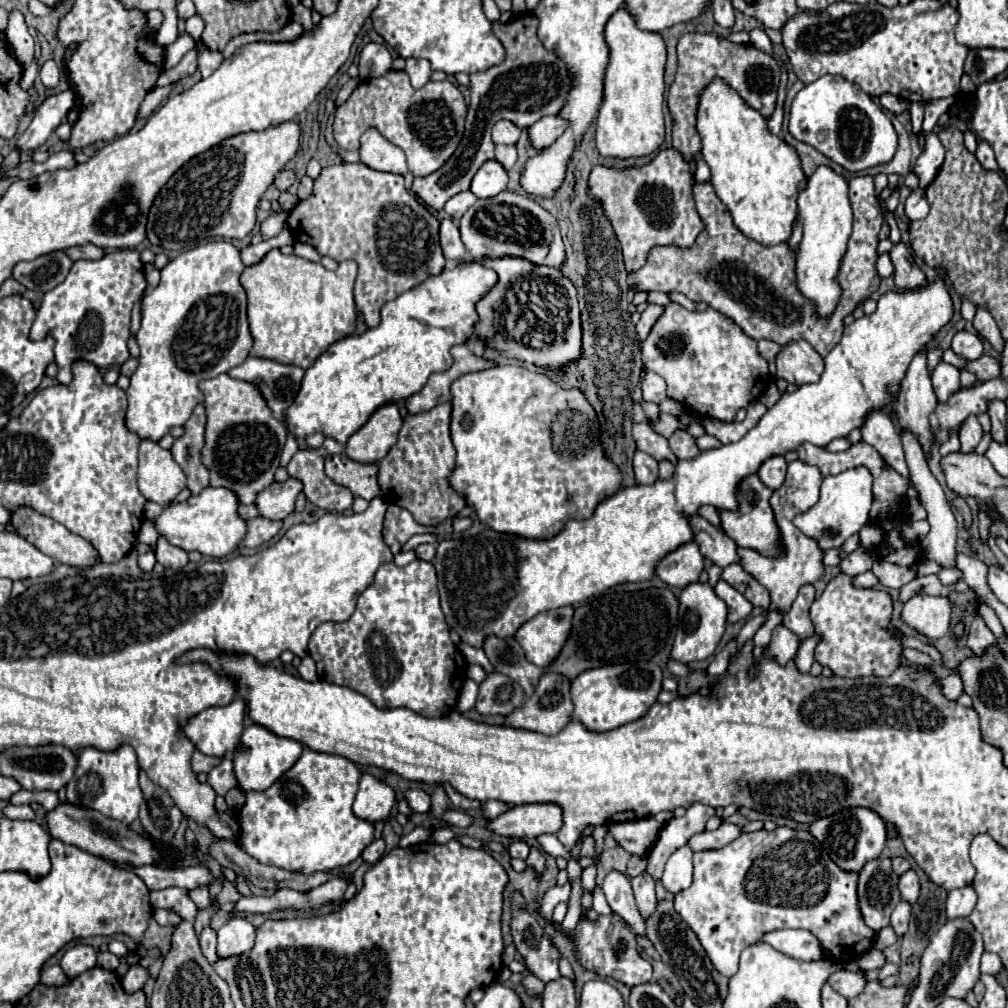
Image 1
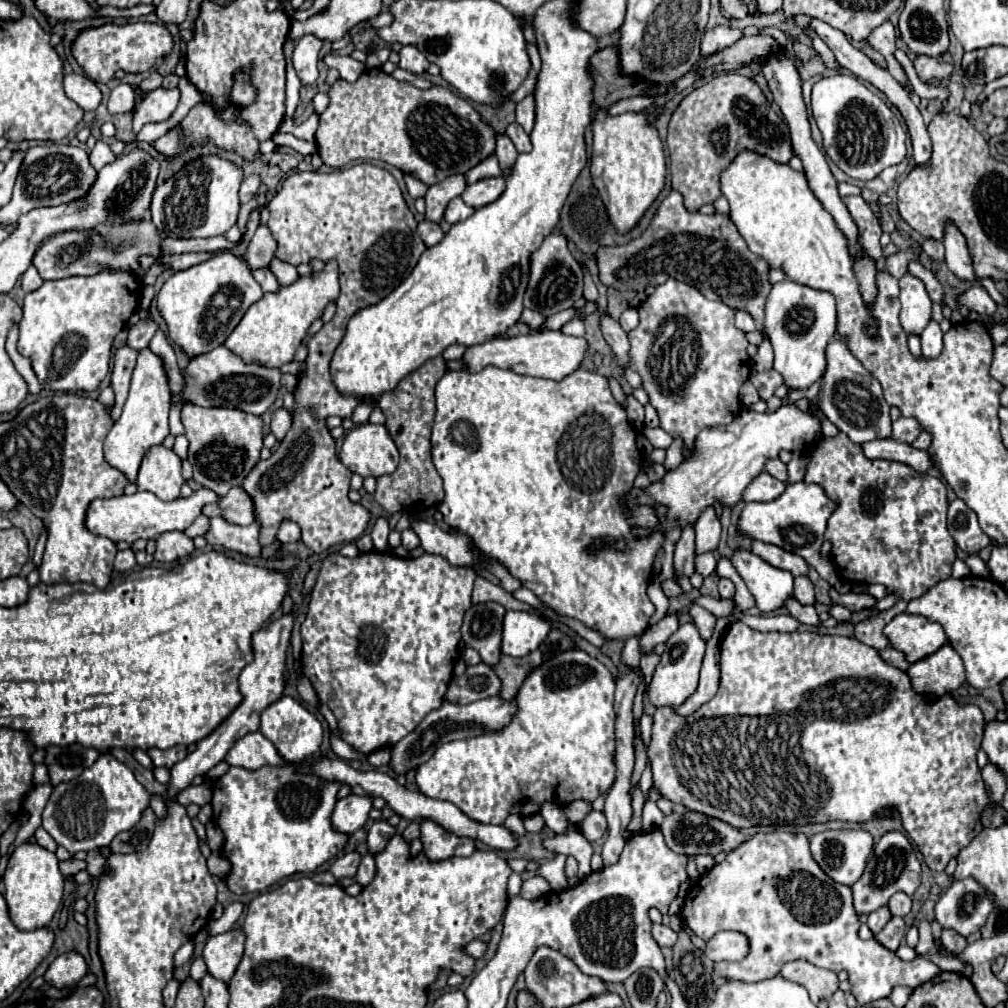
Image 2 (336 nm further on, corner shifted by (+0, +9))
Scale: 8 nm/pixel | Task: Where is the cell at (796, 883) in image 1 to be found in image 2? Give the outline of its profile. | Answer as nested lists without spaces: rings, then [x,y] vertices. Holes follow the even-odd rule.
[[[773,831],[755,833],[753,837],[749,837],[737,849],[727,853],[727,857],[717,863],[709,873],[699,877],[697,885],[693,885],[693,889],[685,897],[681,919],[703,941],[709,941],[715,933],[723,929],[743,931],[749,937],[751,953],[743,961],[733,963],[733,967],[725,969],[727,979],[741,979],[747,983],[761,981],[777,975],[787,961],[805,959],[817,967],[831,969],[835,973],[847,971],[853,995],[857,997],[859,1005],[865,1005],[873,999],[889,997],[895,985],[907,985],[915,989],[939,973],[939,967],[923,957],[915,957],[913,961],[901,961],[893,951],[883,949],[875,939],[859,939],[857,933],[861,927],[861,917],[853,907],[851,887],[835,883],[833,879],[829,879],[829,875],[825,875],[825,871],[809,853],[809,839],[805,833]]]

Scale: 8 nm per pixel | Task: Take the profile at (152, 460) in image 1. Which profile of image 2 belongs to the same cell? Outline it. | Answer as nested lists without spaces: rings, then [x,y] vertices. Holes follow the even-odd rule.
[[[163,445],[151,447],[141,461],[137,487],[139,491],[151,491],[163,501],[173,501],[179,497],[183,485],[181,459]]]

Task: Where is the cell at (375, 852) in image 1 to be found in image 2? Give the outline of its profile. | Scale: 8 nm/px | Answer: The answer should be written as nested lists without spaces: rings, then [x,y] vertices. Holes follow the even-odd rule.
[[[385,819],[381,821],[375,821],[371,827],[369,827],[369,837],[367,837],[367,845],[369,845],[369,851],[375,855],[377,851],[381,851],[381,847],[385,847],[385,843],[395,835],[395,827],[391,827]]]

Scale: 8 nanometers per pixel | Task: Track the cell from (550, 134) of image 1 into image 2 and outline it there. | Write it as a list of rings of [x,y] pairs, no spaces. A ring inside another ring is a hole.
[[[511,123],[511,125],[505,129],[505,133],[511,137],[511,141],[515,143],[515,147],[517,147],[519,153],[529,151],[529,147],[531,147],[531,139],[529,139],[529,135],[525,133],[525,129],[523,129],[519,123]]]

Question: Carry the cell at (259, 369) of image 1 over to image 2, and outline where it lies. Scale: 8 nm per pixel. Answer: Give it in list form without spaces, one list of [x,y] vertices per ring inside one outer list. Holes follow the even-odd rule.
[[[217,347],[197,359],[191,359],[183,377],[183,401],[197,403],[201,407],[237,407],[241,411],[263,415],[277,399],[281,389],[281,371],[243,363],[243,359],[231,353],[227,347]]]

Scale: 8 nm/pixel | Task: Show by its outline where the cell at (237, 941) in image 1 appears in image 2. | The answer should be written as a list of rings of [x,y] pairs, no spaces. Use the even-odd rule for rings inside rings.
[[[231,929],[221,935],[213,935],[207,939],[203,949],[203,959],[207,963],[207,971],[221,979],[229,981],[241,961],[245,949],[245,933],[243,929]]]

